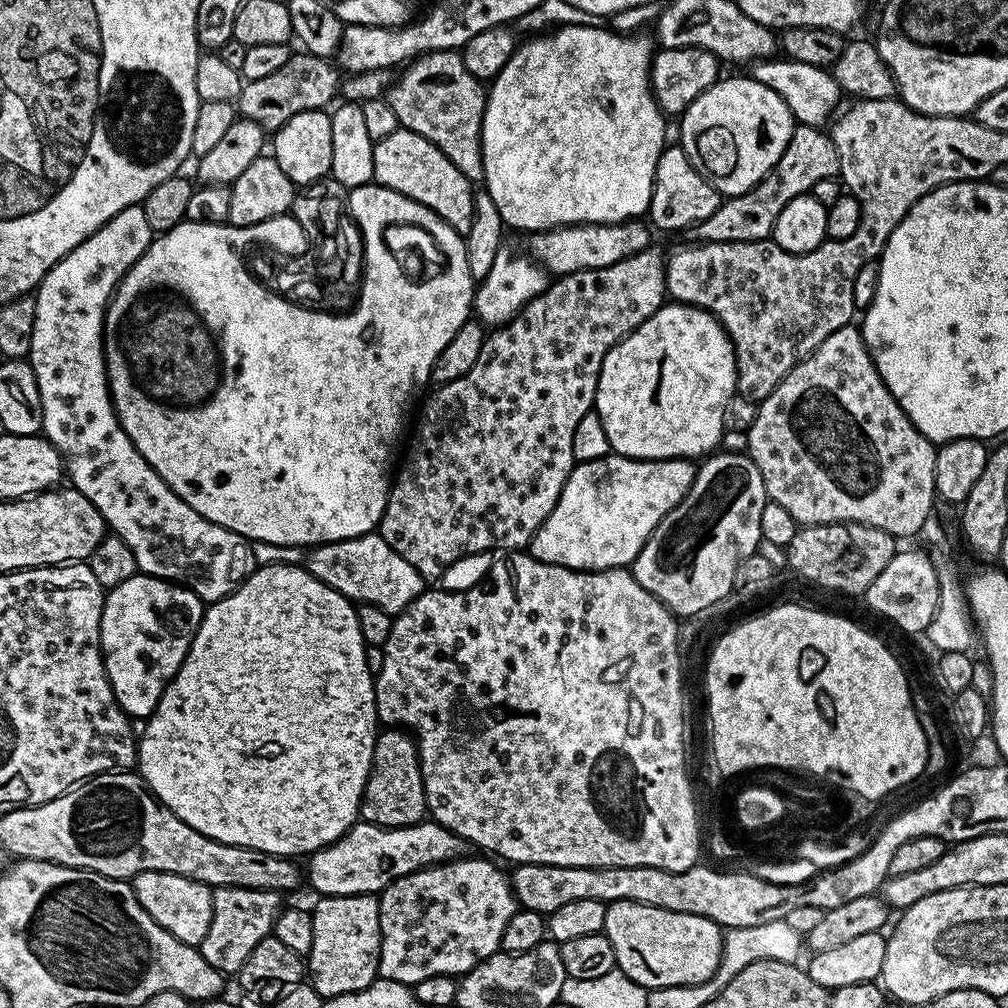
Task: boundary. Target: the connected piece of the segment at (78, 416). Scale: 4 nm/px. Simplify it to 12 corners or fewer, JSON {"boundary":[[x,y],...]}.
{"boundary":[[114,214],[35,289],[42,432],[143,575],[211,602],[258,561],[138,454],[104,312],[154,233]]}

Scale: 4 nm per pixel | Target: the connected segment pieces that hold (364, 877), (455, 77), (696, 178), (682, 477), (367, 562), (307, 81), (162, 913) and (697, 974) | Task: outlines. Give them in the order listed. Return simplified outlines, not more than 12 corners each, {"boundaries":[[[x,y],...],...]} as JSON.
{"boundaries":[[[431,818],[357,822],[307,857],[321,897],[379,894],[461,859],[463,838]],[[427,52],[386,93],[401,128],[484,179],[485,85]],[[683,148],[658,158],[646,216],[680,232],[718,210],[720,192]],[[688,458],[577,463],[536,560],[623,568],[686,498]],[[376,532],[315,545],[306,567],[393,614],[426,591]],[[293,54],[241,87],[238,112],[274,134],[318,112],[342,79],[322,56]],[[169,872],[130,883],[162,930],[193,946],[206,938],[213,889]],[[629,900],[608,905],[616,968],[646,989],[716,973],[719,924]]]}

